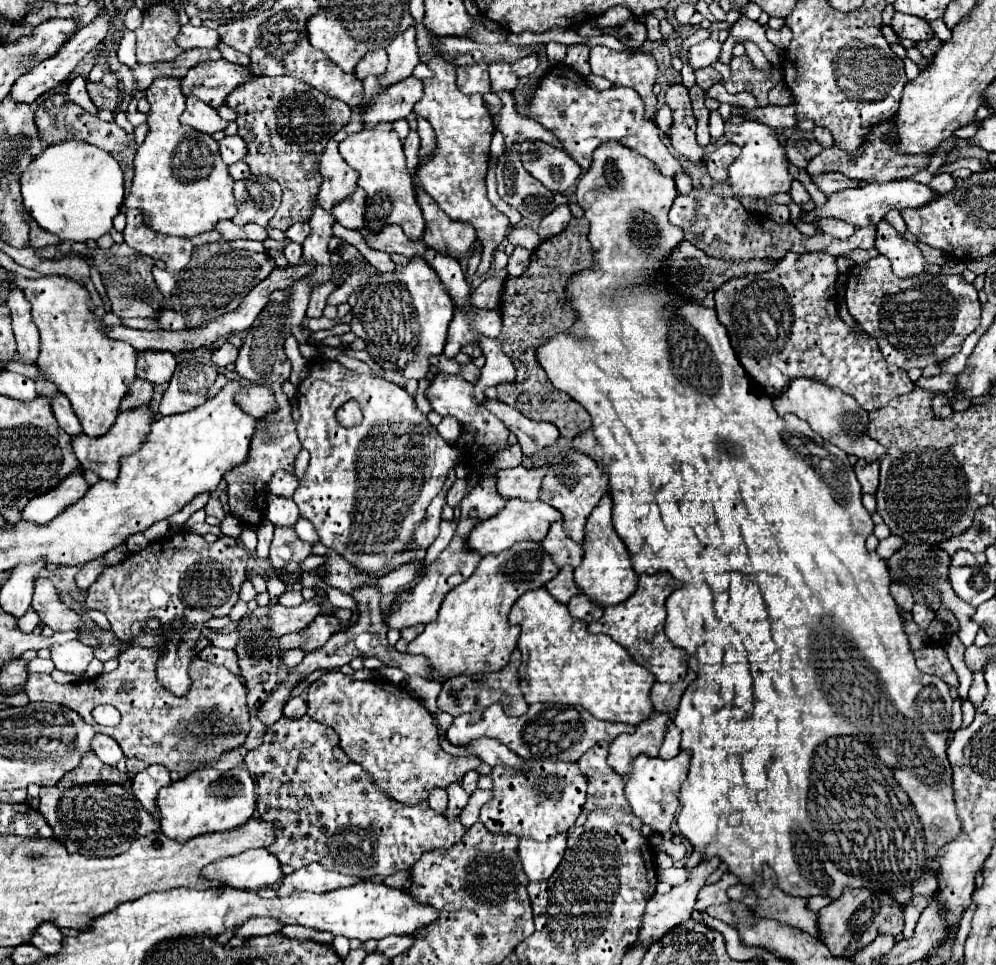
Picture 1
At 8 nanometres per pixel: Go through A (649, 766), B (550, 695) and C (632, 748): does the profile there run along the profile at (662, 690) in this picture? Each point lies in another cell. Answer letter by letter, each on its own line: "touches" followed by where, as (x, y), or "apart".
A: apart
B: touches (650, 698)
C: touches (665, 712)

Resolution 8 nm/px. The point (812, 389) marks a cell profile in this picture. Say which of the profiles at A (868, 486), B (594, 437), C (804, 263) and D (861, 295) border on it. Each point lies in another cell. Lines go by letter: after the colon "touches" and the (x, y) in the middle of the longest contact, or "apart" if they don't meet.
A: touches (867, 461)
B: touches (810, 427)
C: touches (833, 387)
D: apart

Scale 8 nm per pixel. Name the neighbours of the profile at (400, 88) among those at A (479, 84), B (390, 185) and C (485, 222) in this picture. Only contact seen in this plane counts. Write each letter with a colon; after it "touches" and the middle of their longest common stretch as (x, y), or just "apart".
A: apart
B: touches (378, 126)
C: touches (421, 95)

